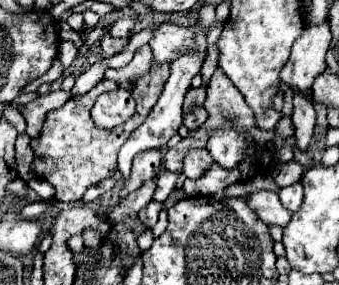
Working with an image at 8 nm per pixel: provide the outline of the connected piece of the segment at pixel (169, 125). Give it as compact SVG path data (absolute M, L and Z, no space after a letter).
M189 53L189 55L181 55L179 59L175 59L171 63L171 77L167 79L165 87L163 87L163 93L157 101L157 105L153 107L153 111L149 113L147 121L135 129L131 133L131 137L125 141L125 145L121 147L119 151L119 171L121 175L127 179L129 173L131 173L131 161L137 153L143 153L147 149L161 149L173 135L177 135L177 129L179 125L183 123L183 117L181 117L181 107L183 107L183 101L185 101L185 95L187 95L187 89L191 87L191 79L201 71L201 65L205 61L205 53Z

